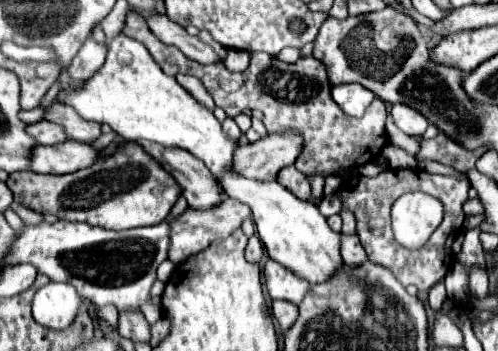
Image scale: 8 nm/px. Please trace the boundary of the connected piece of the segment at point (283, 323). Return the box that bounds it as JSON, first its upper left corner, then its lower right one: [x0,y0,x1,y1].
[272,300,298,330]

